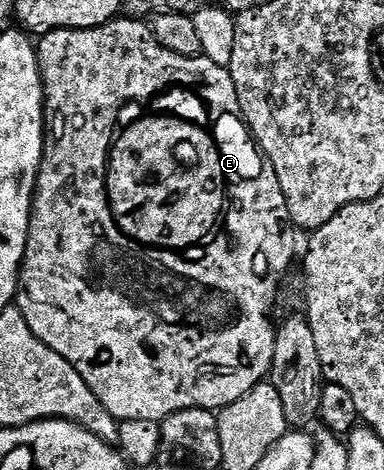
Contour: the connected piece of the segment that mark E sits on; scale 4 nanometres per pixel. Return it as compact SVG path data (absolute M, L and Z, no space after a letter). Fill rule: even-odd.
M120 17L106 23L104 27L90 27L89 29L73 29L64 27L61 31L49 31L38 40L39 72L43 74L43 89L45 92L45 131L49 136L49 146L43 153L43 165L39 168L39 177L35 180L35 198L33 200L33 214L31 216L31 238L27 240L27 258L23 265L22 274L25 276L25 293L17 299L18 306L27 324L37 338L49 349L61 353L81 373L85 385L93 389L97 401L109 409L113 418L120 421L153 421L162 424L173 413L199 407L202 411L218 412L228 407L233 401L245 397L258 383L264 382L271 374L274 361L274 347L276 324L271 324L271 306L275 303L275 294L279 291L279 282L287 275L291 262L295 259L295 234L297 228L291 219L289 205L285 201L285 193L281 193L281 185L277 181L277 173L269 166L261 154L247 123L241 113L240 98L237 97L236 83L227 67L219 66L210 58L202 55L187 58L184 55L173 53L160 45L155 38L154 30L147 27L142 18Z

